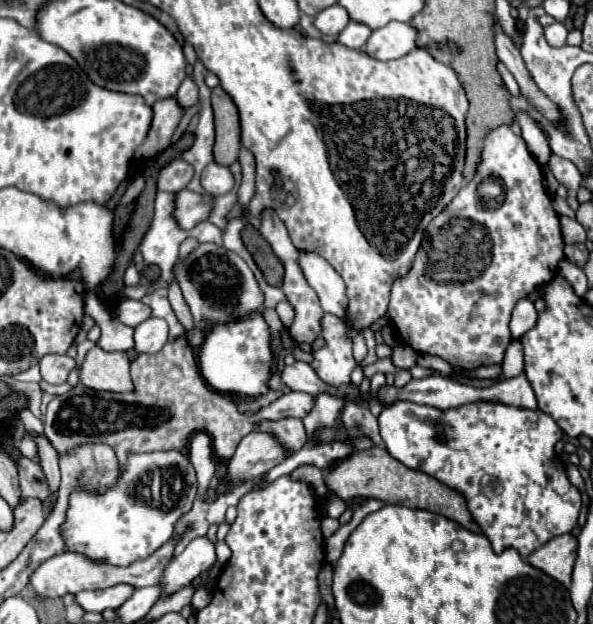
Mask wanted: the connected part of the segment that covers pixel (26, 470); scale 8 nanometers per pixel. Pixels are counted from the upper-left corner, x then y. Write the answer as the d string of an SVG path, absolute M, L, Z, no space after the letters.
M23 455L17 457L17 465L19 465L19 483L21 483L23 501L29 497L35 497L41 503L45 503L47 497L51 495L51 491L47 487L47 479L45 479L41 467L37 463L25 459Z

